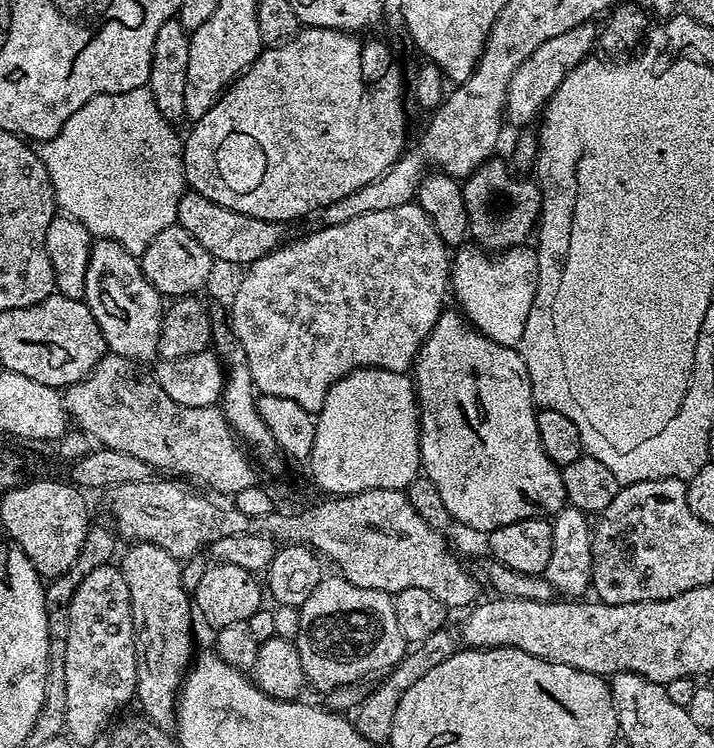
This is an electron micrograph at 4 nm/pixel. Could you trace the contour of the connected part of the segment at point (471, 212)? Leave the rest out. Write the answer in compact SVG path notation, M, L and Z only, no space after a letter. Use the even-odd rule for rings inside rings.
M500 159L487 160L478 170L474 170L474 174L466 177L462 184L471 235L476 235L475 243L479 247L493 254L523 245L527 241L524 239L531 232L533 235L542 207L539 183L535 179L527 180L524 177L527 175L517 174L507 159Z

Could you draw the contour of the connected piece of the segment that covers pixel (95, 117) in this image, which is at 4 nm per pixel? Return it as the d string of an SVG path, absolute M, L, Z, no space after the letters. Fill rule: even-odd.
M142 87L138 90L126 90L122 94L102 94L101 96L90 98L90 102L86 102L82 106L82 110L74 110L74 114L70 114L70 118L66 118L66 126L62 126L62 130L57 136L43 141L38 148L42 162L50 174L50 182L56 191L57 209L63 215L72 216L78 222L82 222L82 226L86 226L86 230L93 238L113 240L116 243L120 243L130 255L137 258L143 256L148 243L158 234L162 234L162 230L166 230L176 223L178 202L184 197L186 191L182 136L181 133L176 133L172 128L175 127L158 110L152 93L148 91L147 87Z

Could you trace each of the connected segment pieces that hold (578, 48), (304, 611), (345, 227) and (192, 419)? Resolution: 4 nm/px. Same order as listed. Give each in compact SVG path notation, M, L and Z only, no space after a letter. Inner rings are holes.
M592 22L574 26L574 30L558 34L558 38L550 38L550 42L542 42L542 46L538 46L538 50L534 50L534 54L530 54L526 62L522 62L522 66L514 72L514 78L510 80L508 97L504 103L507 123L528 124L535 116L537 119L550 97L558 90L562 78L566 78L566 74L570 74L570 70L577 68L583 60L589 59L597 44L598 28Z
M325 575L318 586L314 586L314 594L310 594L310 598L306 598L306 602L300 605L298 615L300 615L300 625L296 628L296 636L294 635L294 643L298 654L302 658L302 670L306 677L307 683L312 684L316 688L324 688L323 690L331 690L333 688L341 688L347 684L358 684L367 681L367 676L372 676L375 672L379 674L387 673L400 663L402 657L406 654L406 645L402 638L402 630L398 630L398 618L394 618L394 606L392 605L392 596L387 592L379 592L376 589L360 589L356 585L352 585L350 581L344 579L343 575L336 576Z
M415 202L403 204L394 210L362 214L358 218L350 218L350 222L329 224L319 230L321 232L314 232L305 240L298 240L294 244L285 243L270 254L258 258L258 262L247 265L243 269L244 277L232 296L232 308L230 307L231 326L246 352L246 362L249 364L255 391L262 396L290 398L291 401L298 402L302 410L313 414L319 412L322 402L326 402L330 386L334 386L336 380L342 379L356 368L381 368L407 373L415 365L424 339L430 334L430 330L434 330L441 312L445 311L444 295L447 297L450 292L450 249L442 242L438 230L434 230L434 222L430 222L430 218Z
M104 355L85 380L72 384L63 393L64 409L68 411L75 427L77 424L86 435L93 436L99 447L118 450L122 454L134 454L134 458L142 458L157 473L184 482L193 480L216 492L235 494L257 483L258 477L252 469L253 461L221 409L216 406L179 405L162 390L155 375L149 369L147 372L146 368L130 358Z

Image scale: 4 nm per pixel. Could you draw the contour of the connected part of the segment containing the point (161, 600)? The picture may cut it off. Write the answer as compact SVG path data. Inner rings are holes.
M133 543L124 552L124 557L119 557L118 567L122 578L126 578L126 586L130 589L130 614L134 622L134 642L136 643L136 695L135 699L140 700L143 715L147 716L153 724L165 730L171 729L176 722L176 706L180 689L184 682L184 677L189 668L194 663L194 651L192 652L192 616L194 617L194 604L190 599L190 594L182 586L182 574L180 573L182 564L181 561L175 560L170 554L166 554L166 550L162 550L162 546L154 546L153 544L137 544Z

